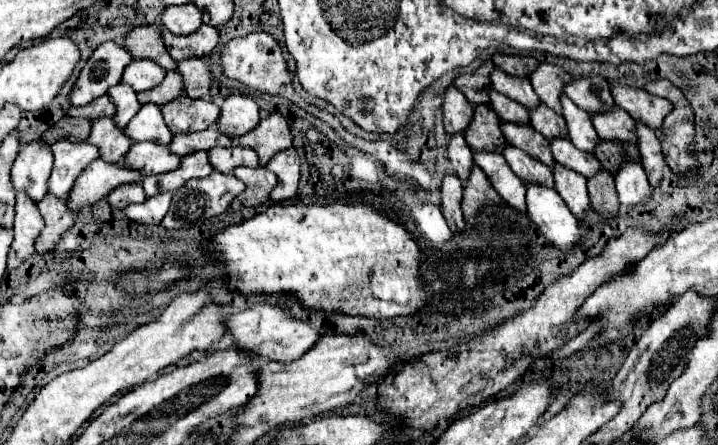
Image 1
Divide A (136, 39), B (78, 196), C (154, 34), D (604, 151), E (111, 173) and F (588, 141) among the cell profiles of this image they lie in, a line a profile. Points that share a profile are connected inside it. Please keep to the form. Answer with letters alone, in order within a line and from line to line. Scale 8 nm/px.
A C
B E
D
F

